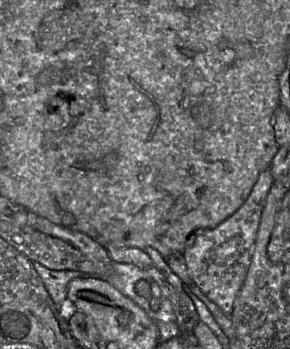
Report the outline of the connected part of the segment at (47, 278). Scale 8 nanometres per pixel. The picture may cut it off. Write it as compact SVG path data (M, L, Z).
M32 262L32 265L55 305L60 309L63 309L63 306L65 306L67 313L73 310L72 306L67 301L68 284L72 279L89 277L90 275L80 271L51 270L38 262Z

